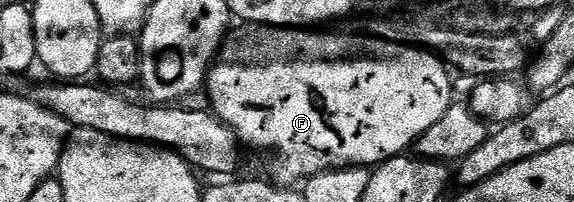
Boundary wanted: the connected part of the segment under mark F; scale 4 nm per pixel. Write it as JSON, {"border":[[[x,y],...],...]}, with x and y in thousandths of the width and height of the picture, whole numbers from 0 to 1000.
{"border":[[[451,124],[441,129],[437,144],[425,144],[425,158],[420,173],[406,168],[402,188],[395,198],[385,228],[380,257],[380,287],[371,307],[359,396],[359,455],[362,450],[362,490],[369,515],[366,515],[366,545],[376,584],[385,589],[392,619],[395,619],[406,658],[409,658],[413,693],[427,733],[441,728],[446,748],[474,748],[474,827],[481,842],[481,866],[488,886],[497,886],[497,911],[509,916],[509,906],[517,886],[517,896],[528,896],[538,886],[544,866],[552,866],[563,847],[587,847],[591,827],[638,827],[643,837],[653,832],[664,807],[671,807],[676,787],[686,787],[692,767],[702,767],[723,713],[726,688],[735,678],[735,658],[742,658],[742,639],[749,639],[749,619],[756,619],[756,599],[763,599],[777,559],[777,540],[787,525],[791,505],[791,475],[787,475],[787,391],[780,366],[784,366],[782,337],[775,327],[772,307],[754,257],[744,243],[726,243],[716,223],[699,228],[693,213],[678,213],[674,203],[664,203],[653,183],[641,183],[641,198],[632,213],[627,193],[591,193],[585,173],[557,173],[564,163],[545,163],[537,144],[503,144],[500,134],[456,134]]]}

